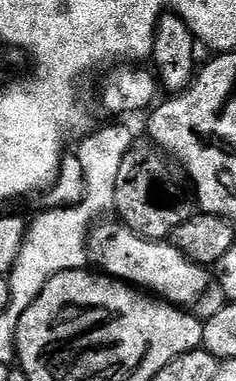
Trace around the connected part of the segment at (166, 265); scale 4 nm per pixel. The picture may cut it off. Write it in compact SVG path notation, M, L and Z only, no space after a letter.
M95 224L88 238L88 261L107 277L115 277L161 300L179 307L190 307L206 292L207 270L192 263L169 241L149 241L136 235L128 226Z

